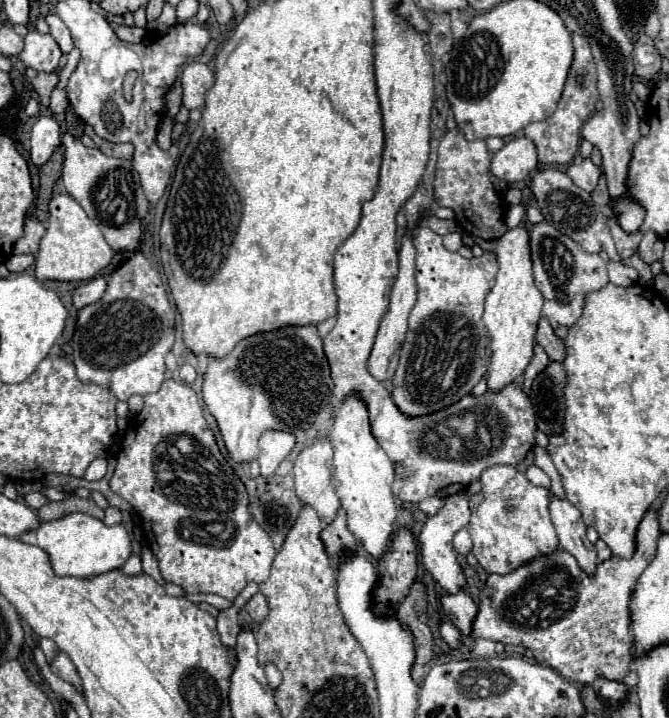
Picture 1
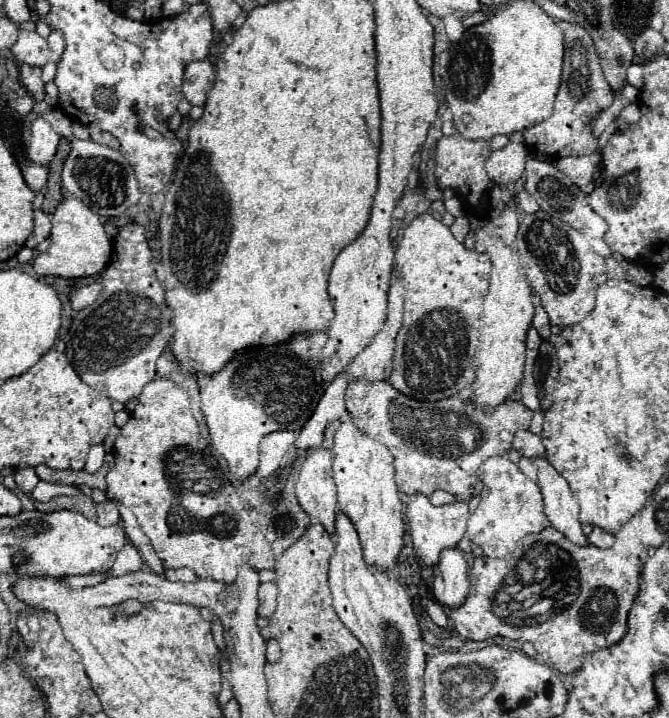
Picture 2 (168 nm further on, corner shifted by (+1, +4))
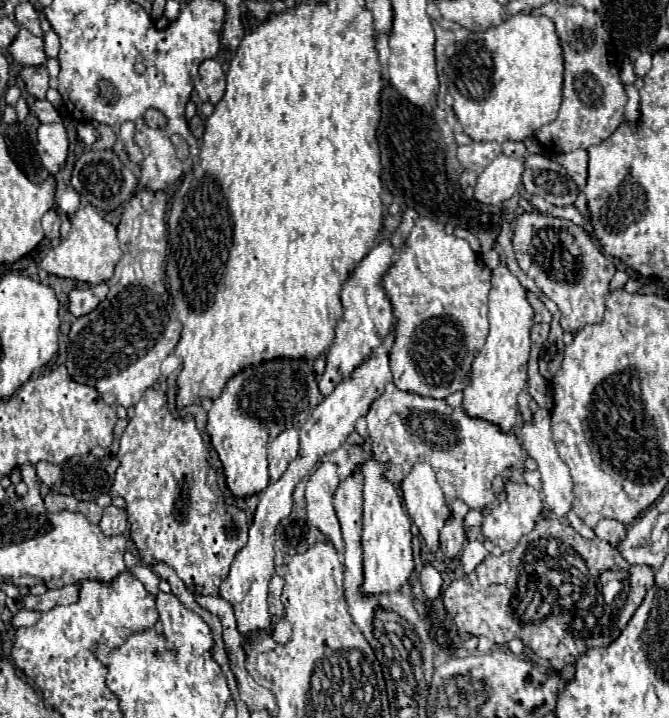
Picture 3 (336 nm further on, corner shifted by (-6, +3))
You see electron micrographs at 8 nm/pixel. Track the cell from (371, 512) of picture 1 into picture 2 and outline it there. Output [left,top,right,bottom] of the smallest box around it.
[333,419,403,569]

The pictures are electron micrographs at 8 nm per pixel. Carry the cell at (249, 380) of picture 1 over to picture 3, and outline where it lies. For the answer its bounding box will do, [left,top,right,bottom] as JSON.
[206,360,322,498]

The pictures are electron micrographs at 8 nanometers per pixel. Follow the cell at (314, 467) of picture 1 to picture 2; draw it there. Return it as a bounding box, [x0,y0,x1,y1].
[295,447,337,533]

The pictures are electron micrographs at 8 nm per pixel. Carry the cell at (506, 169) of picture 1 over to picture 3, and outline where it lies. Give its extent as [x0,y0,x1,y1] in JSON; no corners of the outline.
[474,156,522,204]

